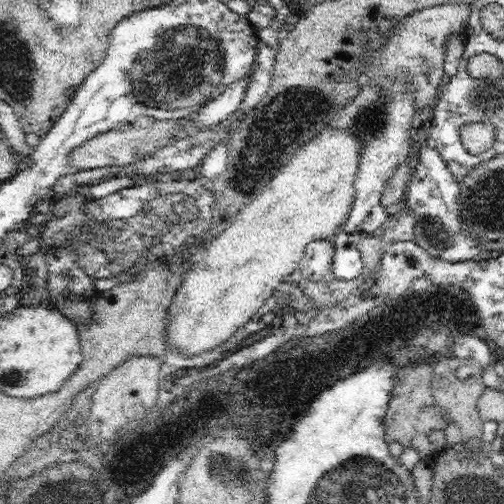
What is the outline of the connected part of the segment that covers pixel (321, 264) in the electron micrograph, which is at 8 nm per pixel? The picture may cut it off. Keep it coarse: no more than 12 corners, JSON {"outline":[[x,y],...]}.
{"outline":[[333,240],[305,246],[298,270],[303,278],[332,281]]}

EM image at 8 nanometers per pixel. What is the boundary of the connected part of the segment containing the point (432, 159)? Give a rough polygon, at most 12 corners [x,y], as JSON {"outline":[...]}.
{"outline":[[430,141],[403,206],[432,258],[480,262],[495,254],[462,225],[459,182]]}

